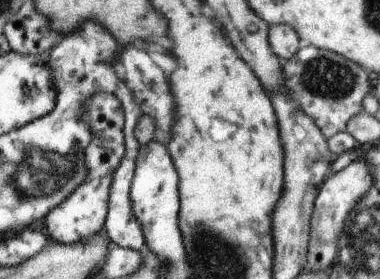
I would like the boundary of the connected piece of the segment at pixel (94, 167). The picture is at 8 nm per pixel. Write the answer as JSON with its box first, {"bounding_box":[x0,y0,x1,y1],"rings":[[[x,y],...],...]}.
{"bounding_box":[45,92,126,244],"rings":[[[99,92],[87,100],[85,108],[83,120],[87,124],[92,124],[91,130],[95,134],[85,150],[85,164],[89,168],[89,176],[70,198],[67,198],[63,204],[59,204],[55,210],[51,210],[45,218],[46,230],[55,240],[63,244],[75,244],[77,240],[81,242],[104,230],[107,212],[109,212],[109,188],[113,186],[113,176],[126,155],[124,135],[126,116],[119,98],[111,93]]]}

